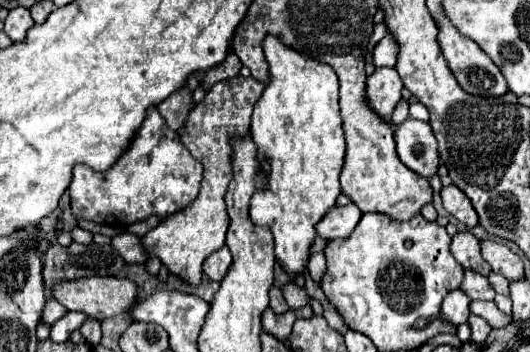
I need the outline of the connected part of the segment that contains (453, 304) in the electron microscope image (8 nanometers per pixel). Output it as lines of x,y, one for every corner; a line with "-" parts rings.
460,289
448,293
446,299
442,301
442,319
450,321
452,325
466,323
470,317
468,305
470,305
470,299

